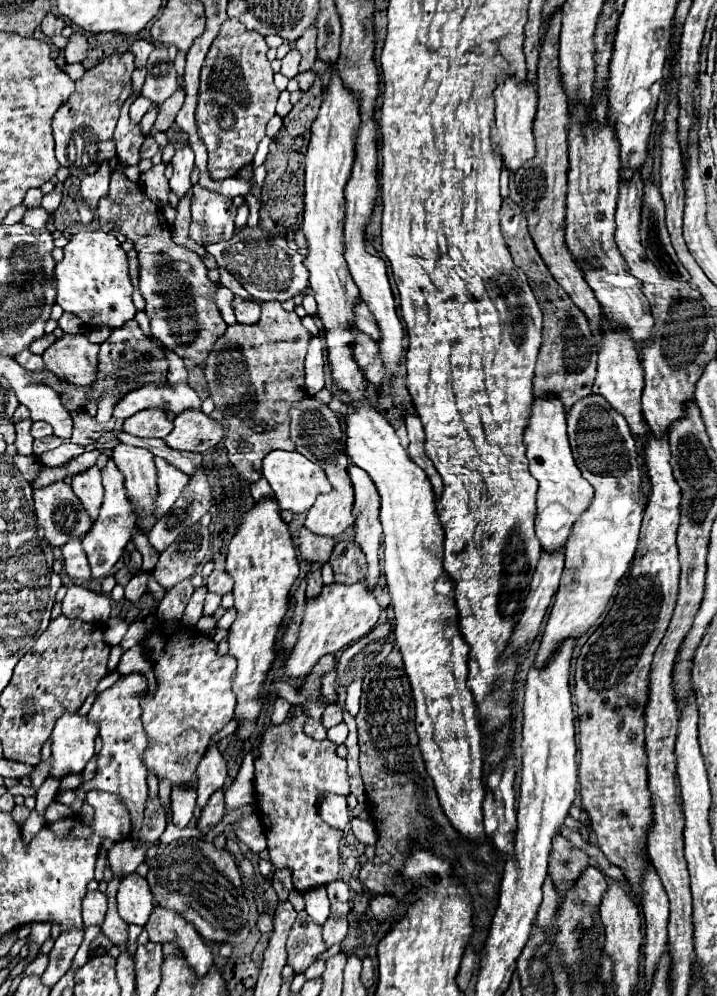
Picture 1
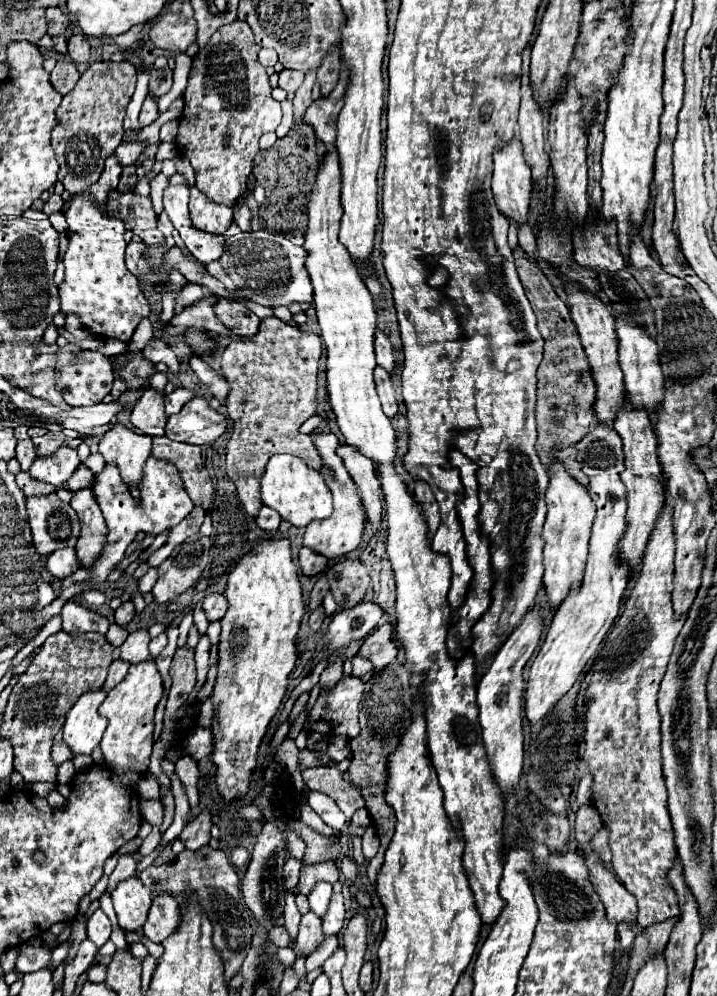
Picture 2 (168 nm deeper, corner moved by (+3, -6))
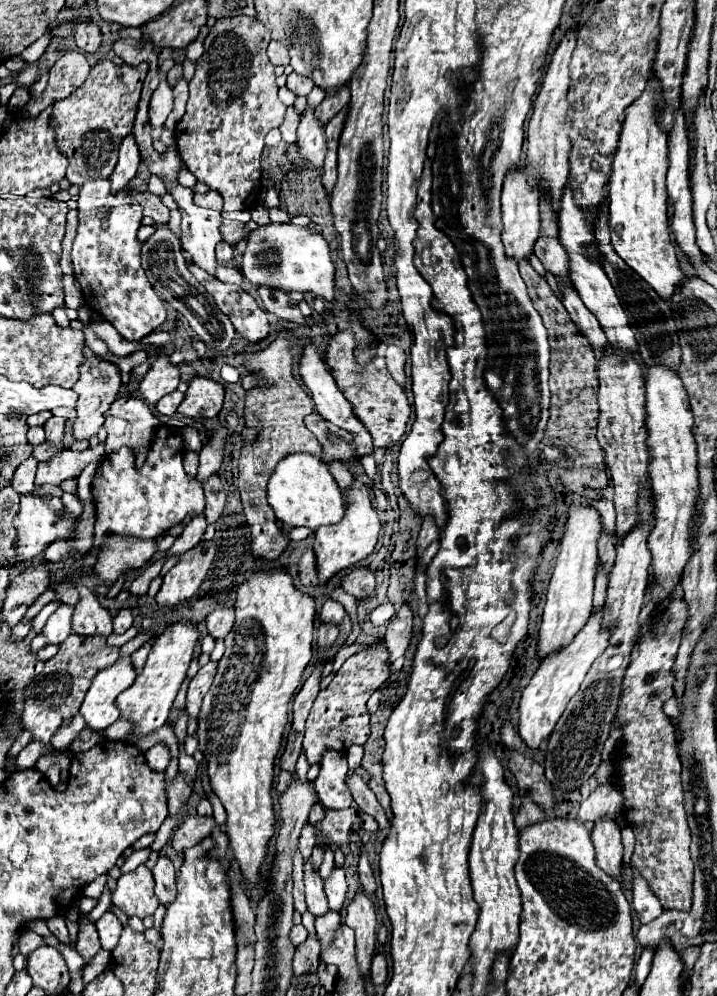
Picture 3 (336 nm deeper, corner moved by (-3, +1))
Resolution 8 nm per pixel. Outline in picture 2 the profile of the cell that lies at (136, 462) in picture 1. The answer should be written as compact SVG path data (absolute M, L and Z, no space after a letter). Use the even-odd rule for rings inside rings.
M115 424L99 442L99 454L107 464L117 464L127 486L139 486L143 466L151 456L151 436L137 434L127 426Z

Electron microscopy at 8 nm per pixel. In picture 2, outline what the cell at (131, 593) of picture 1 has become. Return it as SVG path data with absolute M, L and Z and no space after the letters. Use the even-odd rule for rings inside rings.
M131 600L123 602L123 604L115 610L115 622L117 622L119 626L125 626L133 616L135 616L135 606L133 606Z

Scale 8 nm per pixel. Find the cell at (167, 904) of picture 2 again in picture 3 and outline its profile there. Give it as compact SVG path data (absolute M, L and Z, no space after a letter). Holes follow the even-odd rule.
M165 855L159 857L159 861L153 867L153 877L155 877L155 895L159 897L159 901L163 905L169 905L177 895L175 869L173 869L173 863L169 857L165 857Z

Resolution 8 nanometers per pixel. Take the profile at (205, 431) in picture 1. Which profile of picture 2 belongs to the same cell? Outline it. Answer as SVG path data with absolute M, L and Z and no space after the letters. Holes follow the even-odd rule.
M195 396L183 406L179 414L169 416L165 436L175 442L207 446L213 444L225 432L225 426L225 416L211 410L205 398Z

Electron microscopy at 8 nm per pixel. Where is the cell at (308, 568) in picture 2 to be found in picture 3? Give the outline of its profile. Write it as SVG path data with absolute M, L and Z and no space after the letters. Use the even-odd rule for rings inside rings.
M309 549L301 561L299 561L299 579L305 587L309 585L317 585L319 579L317 579L317 569L315 569L315 553Z

